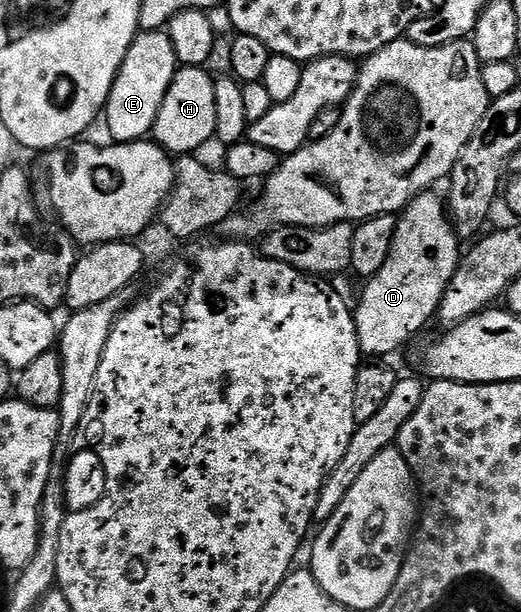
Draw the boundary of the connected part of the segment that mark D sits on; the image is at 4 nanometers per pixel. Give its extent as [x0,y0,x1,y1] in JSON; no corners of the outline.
[353,190,463,358]

